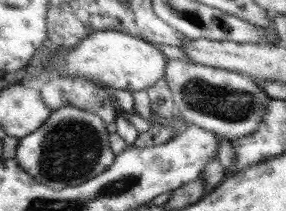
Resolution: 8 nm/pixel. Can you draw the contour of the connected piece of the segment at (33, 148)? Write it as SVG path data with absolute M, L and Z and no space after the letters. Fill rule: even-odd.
M72 105L63 106L52 111L39 129L19 139L16 162L34 182L44 183L44 186L52 190L78 186L103 173L115 161L106 126L97 114Z

